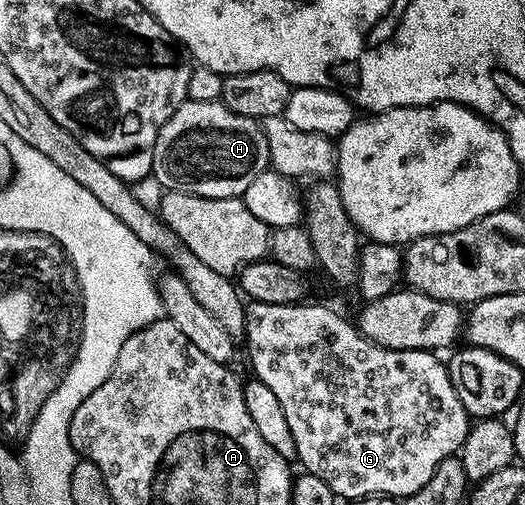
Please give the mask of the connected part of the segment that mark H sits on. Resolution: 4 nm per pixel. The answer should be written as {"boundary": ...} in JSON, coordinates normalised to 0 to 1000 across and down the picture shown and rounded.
{"boundary":[[[354,196],[341,216],[303,255],[303,271],[290,295],[290,352],[301,354],[314,378],[362,378],[366,386],[410,390],[411,394],[448,394],[465,388],[470,366],[493,350],[512,331],[512,297],[509,271],[501,271],[501,255],[491,238],[478,232],[455,232],[455,224],[440,224],[429,206],[415,200],[364,200]]]}

